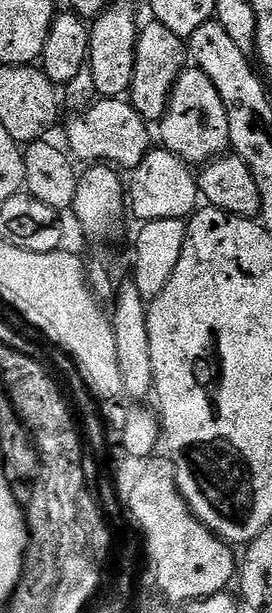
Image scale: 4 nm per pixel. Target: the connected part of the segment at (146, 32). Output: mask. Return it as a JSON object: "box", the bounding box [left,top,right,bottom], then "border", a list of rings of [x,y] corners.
{"box":[130,22,190,122],"border":[[[149,22],[139,29],[136,37],[136,57],[134,58],[134,78],[130,89],[130,103],[143,120],[159,122],[168,109],[168,99],[172,97],[178,78],[184,73],[190,60],[185,37],[166,30],[166,26]]]}

